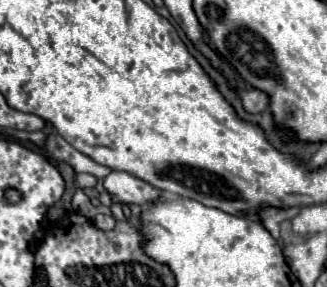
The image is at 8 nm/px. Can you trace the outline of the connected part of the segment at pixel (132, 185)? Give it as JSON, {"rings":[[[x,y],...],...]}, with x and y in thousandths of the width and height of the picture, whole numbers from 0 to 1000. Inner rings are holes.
{"rings":[[[339,596],[315,624],[321,666],[339,679],[346,707],[388,707],[388,714],[443,714],[462,693],[486,686],[486,659],[462,652],[456,638],[382,603],[382,596]]]}

